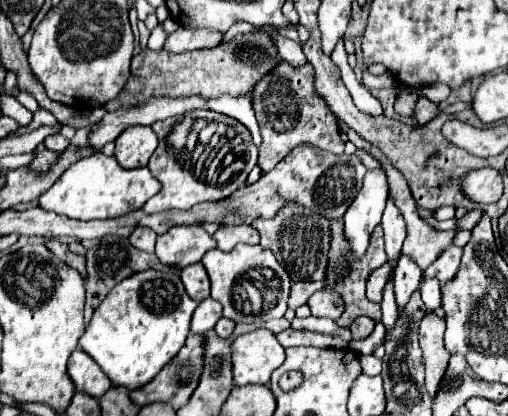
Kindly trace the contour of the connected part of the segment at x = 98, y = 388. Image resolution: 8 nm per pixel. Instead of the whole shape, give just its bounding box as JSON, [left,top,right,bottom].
[68,350,112,398]

